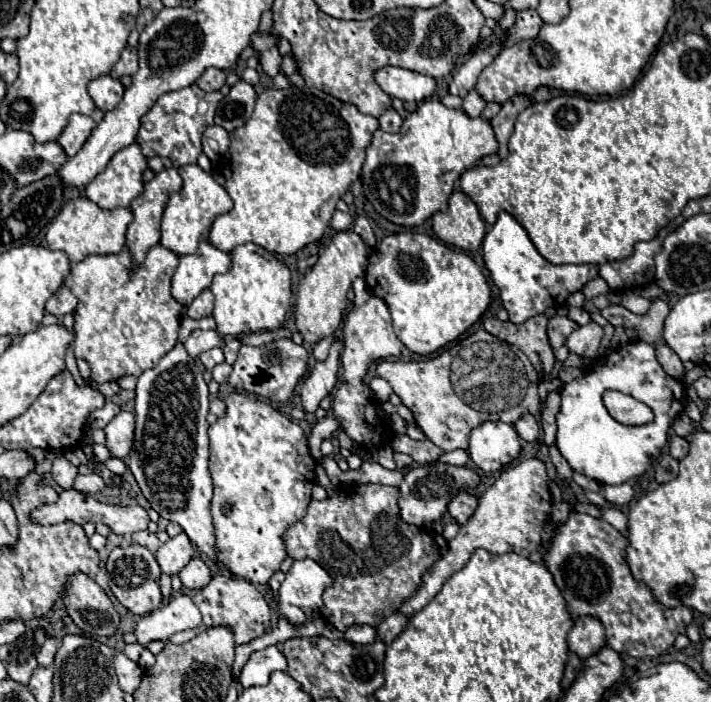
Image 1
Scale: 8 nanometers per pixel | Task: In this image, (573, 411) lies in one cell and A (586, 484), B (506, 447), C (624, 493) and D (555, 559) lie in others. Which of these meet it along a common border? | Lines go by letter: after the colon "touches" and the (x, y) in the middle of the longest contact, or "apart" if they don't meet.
A: touches (588, 477)
B: apart
C: touches (616, 484)
D: apart

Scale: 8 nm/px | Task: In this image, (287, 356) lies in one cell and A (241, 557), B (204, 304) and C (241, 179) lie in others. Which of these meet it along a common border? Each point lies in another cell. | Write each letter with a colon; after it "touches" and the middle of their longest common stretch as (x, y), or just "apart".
A: touches (254, 396)
B: apart
C: apart

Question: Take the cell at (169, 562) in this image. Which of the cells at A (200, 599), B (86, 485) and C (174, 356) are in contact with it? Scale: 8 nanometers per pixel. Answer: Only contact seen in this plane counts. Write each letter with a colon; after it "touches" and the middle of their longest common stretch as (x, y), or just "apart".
A: apart
B: apart
C: touches (190, 539)

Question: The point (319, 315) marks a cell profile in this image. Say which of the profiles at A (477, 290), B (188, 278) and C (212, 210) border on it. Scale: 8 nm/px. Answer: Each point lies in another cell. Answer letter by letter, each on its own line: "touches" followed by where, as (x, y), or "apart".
A: touches (368, 262)
B: apart
C: apart

